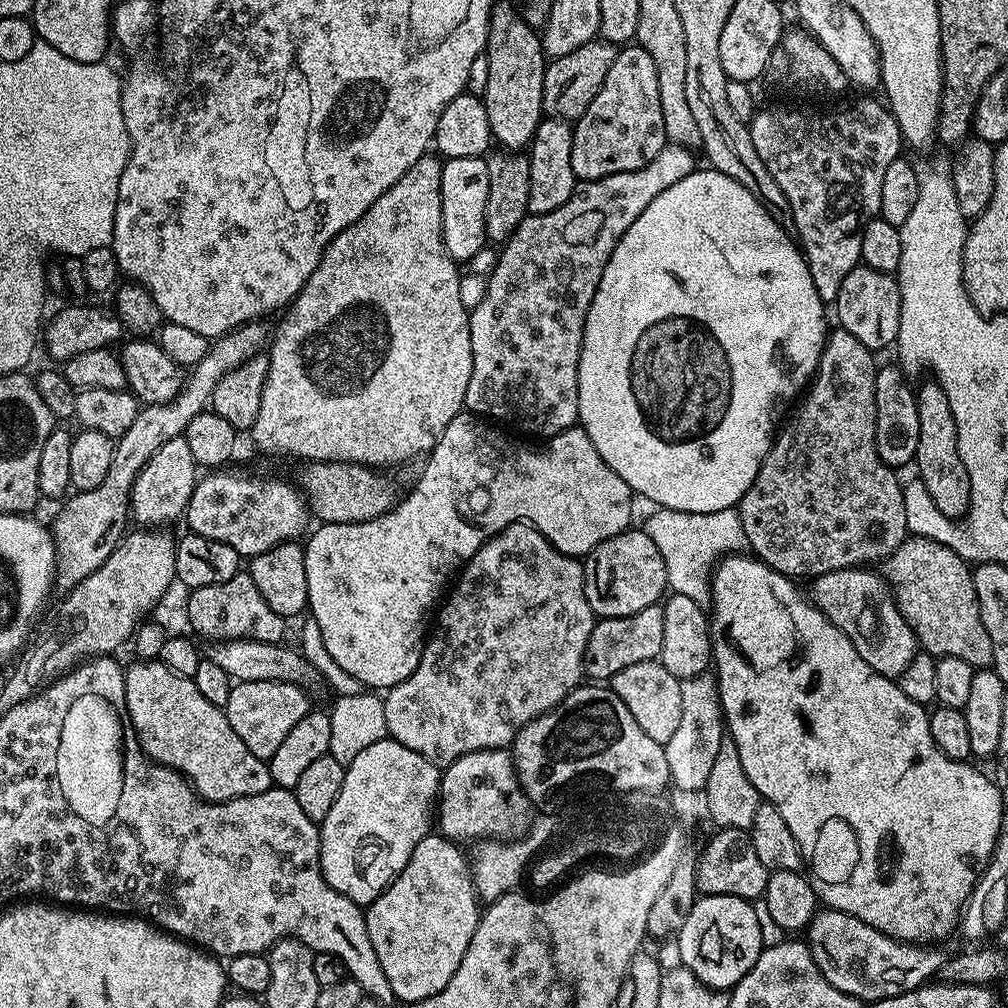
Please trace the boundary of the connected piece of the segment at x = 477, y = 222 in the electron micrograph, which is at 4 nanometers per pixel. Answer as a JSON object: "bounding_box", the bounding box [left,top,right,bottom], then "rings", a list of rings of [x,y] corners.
{"bounding_box":[442,156,490,260],"rings":[[[484,156],[445,159],[442,163],[442,234],[453,260],[472,260],[488,240],[486,194],[490,194],[490,170]]]}

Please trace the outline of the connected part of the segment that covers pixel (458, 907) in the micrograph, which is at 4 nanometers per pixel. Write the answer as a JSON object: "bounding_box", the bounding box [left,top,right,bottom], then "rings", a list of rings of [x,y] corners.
{"bounding_box":[364,834,482,1005],"rings":[[[443,834],[424,836],[422,842],[414,846],[410,862],[406,862],[403,870],[392,879],[388,889],[367,905],[364,913],[370,943],[374,946],[374,954],[378,954],[378,962],[382,962],[386,982],[390,982],[390,990],[394,990],[397,1001],[405,1000],[405,1005],[422,1002],[446,990],[450,978],[454,978],[458,966],[462,966],[462,958],[480,921],[482,901],[476,895],[469,857],[465,853],[463,856],[460,848],[459,843],[449,840]]]}

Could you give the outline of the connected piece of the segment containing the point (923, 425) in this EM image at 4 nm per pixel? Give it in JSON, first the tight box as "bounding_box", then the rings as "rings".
{"bounding_box":[914,378,972,518],"rings":[[[928,378],[921,388],[915,389],[918,406],[918,450],[914,468],[920,471],[919,483],[926,486],[934,506],[942,514],[953,518],[963,518],[968,514],[968,505],[972,501],[966,466],[960,457],[960,439],[958,426],[954,422],[954,410],[950,410],[950,398],[935,379]]]}

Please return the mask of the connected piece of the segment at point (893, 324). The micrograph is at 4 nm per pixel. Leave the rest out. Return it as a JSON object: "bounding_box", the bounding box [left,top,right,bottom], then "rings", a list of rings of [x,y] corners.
{"bounding_box":[834,266,900,350],"rings":[[[858,266],[842,278],[842,290],[834,301],[839,327],[844,328],[862,346],[879,350],[891,349],[896,343],[900,322],[900,285],[895,275]]]}

